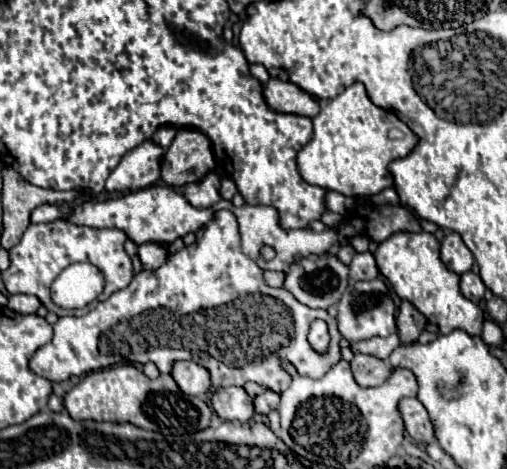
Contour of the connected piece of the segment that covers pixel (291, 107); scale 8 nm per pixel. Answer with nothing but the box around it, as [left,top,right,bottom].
[264,78,320,118]

